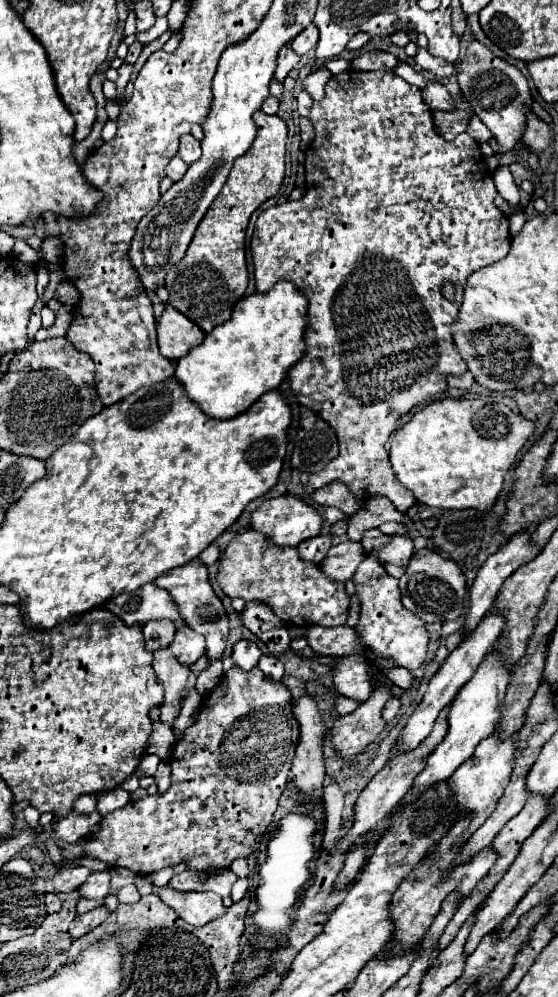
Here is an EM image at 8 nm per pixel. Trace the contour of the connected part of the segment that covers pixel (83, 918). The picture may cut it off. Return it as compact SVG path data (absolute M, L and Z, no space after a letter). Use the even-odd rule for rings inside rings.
M101 905L101 907L95 907L95 909L83 913L83 915L77 915L77 917L73 919L73 923L69 925L71 937L77 939L77 937L85 935L87 931L91 931L91 929L97 927L99 923L103 923L103 921L109 917L109 913L111 913L111 911L109 911L105 905Z

